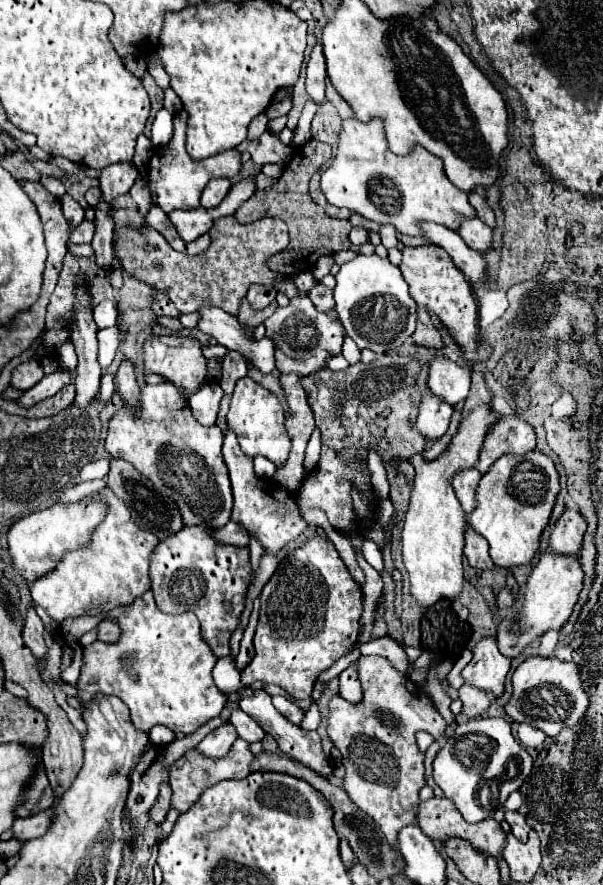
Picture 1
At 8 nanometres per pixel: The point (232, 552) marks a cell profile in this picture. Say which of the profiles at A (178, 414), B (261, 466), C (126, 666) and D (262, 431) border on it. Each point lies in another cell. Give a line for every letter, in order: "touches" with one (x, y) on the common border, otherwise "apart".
A: touches (199, 524)
B: apart
C: touches (180, 614)
D: apart

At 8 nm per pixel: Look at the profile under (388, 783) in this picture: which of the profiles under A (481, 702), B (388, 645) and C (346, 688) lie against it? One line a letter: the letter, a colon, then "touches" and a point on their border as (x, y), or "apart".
A: apart
B: touches (387, 661)
C: touches (361, 688)

